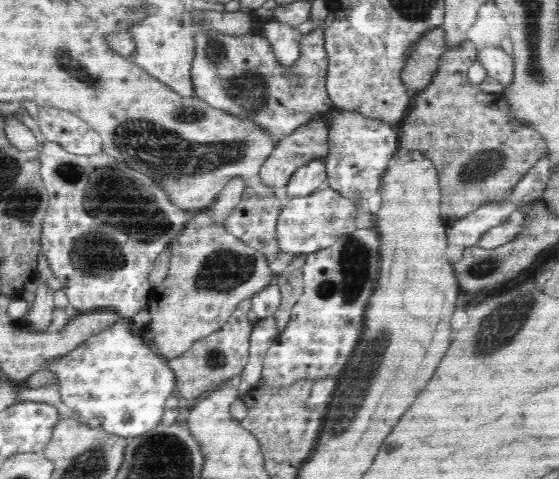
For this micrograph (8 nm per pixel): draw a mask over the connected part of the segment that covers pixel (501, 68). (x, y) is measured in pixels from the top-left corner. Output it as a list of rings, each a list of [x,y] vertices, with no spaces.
[[[485,46],[477,53],[477,61],[483,64],[487,75],[499,81],[505,88],[513,81],[514,59],[499,46]]]

